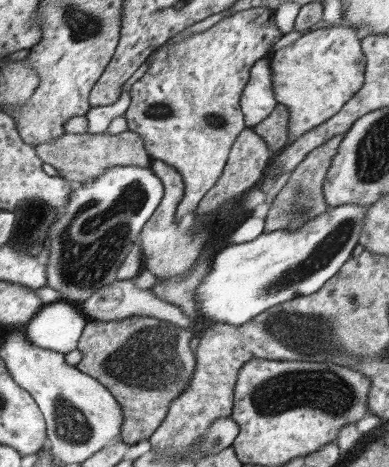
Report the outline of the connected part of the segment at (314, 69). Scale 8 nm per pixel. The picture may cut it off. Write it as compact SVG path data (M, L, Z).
M344 24L338 26L328 26L327 28L320 28L311 32L306 32L305 34L301 34L301 36L296 41L293 41L293 43L291 43L290 45L277 50L271 55L272 91L277 104L283 105L289 113L289 124L287 124L288 135L286 135L287 140L284 148L276 154L280 155L282 151L285 151L285 149L289 148L292 144L295 144L296 140L299 140L303 135L311 132L313 127L317 127L317 125L325 123L327 119L337 114L353 98L353 95L356 95L357 91L361 90L361 87L364 85L366 61L367 59L365 57L364 51L362 50L361 36L357 33L355 28L351 27L351 25Z

